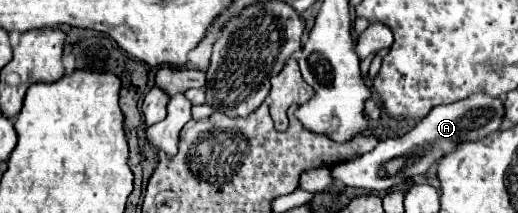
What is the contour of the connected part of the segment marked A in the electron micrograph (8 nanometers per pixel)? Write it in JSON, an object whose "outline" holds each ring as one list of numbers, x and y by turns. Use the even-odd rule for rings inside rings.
{"outline":[[482,93,470,95,450,105,438,105,406,135,380,141,370,153,364,153,354,161,338,163,332,167,332,171,344,171,344,183,352,187,364,187,374,191,390,189,412,179,414,175,424,175,430,165,458,149,464,141,480,141,480,137,498,131,498,127,502,125,502,117,502,99]]}

